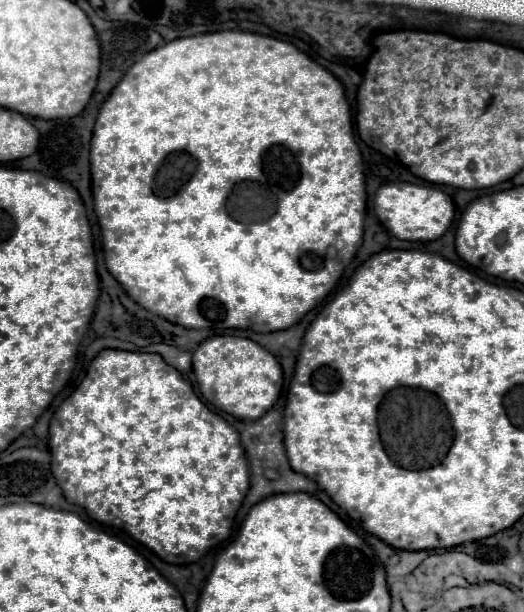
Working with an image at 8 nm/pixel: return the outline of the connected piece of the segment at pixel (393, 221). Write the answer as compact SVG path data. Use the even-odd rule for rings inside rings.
M389 183L375 193L375 215L389 233L403 241L433 241L439 239L451 225L455 207L453 199L439 189L413 185L413 183Z

